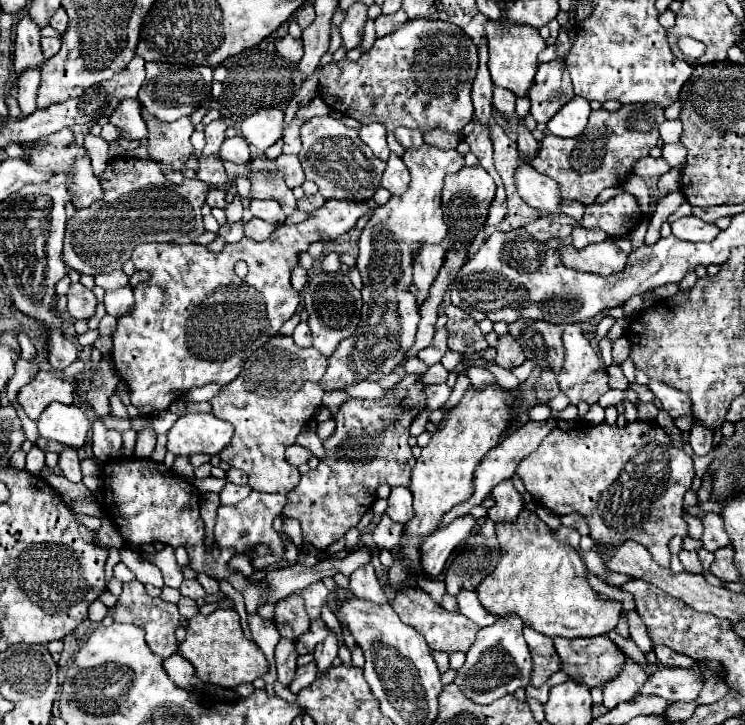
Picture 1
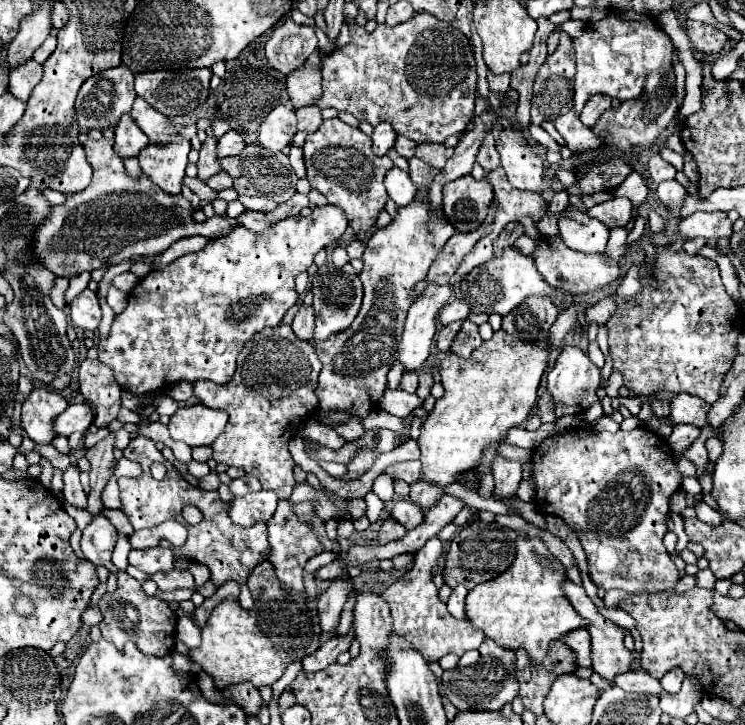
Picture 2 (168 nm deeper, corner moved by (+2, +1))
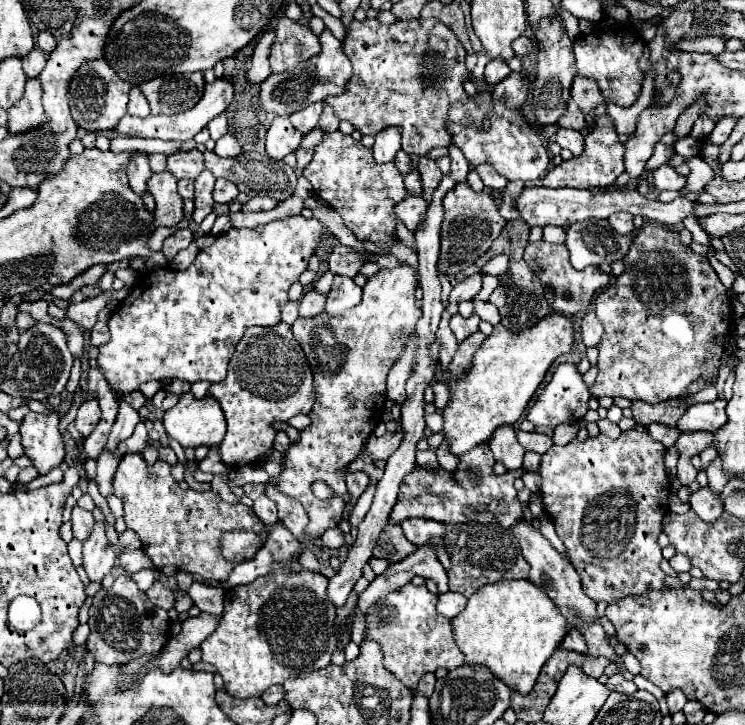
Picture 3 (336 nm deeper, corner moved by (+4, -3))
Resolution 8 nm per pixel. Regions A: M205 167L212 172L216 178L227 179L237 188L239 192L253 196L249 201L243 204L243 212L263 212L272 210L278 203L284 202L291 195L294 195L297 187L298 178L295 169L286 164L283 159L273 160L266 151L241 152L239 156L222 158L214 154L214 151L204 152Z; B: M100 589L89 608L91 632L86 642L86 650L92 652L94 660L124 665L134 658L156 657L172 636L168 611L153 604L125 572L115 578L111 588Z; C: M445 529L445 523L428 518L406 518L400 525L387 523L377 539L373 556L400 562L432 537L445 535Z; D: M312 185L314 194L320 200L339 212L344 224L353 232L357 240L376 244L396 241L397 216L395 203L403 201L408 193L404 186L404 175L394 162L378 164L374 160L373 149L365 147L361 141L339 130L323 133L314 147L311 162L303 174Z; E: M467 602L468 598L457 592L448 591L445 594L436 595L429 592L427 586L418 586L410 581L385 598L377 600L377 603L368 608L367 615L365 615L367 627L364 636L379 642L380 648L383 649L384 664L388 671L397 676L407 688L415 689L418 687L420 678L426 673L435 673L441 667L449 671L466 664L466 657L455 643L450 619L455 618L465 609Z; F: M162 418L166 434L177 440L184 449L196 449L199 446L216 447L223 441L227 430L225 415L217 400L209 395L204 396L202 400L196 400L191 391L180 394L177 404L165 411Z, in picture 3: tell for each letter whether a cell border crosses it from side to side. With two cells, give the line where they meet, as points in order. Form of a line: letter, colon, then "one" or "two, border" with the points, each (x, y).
A: two, border (253, 197), (263, 194), (272, 196), (278, 202)
B: one
C: two, border (400, 524), (404, 535), (417, 547)
D: one
E: two, border (438, 595), (435, 608), (449, 619)
F: one

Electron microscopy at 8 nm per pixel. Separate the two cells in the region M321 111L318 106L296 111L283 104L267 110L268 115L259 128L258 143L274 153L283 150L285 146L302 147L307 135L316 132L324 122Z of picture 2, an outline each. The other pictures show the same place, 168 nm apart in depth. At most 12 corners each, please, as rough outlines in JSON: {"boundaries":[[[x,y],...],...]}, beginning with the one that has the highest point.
{"boundaries":[[[279,104],[267,110],[258,143],[270,152],[292,145],[296,110]],[[318,106],[296,111],[298,129],[293,146],[302,147],[307,135],[324,122]]]}

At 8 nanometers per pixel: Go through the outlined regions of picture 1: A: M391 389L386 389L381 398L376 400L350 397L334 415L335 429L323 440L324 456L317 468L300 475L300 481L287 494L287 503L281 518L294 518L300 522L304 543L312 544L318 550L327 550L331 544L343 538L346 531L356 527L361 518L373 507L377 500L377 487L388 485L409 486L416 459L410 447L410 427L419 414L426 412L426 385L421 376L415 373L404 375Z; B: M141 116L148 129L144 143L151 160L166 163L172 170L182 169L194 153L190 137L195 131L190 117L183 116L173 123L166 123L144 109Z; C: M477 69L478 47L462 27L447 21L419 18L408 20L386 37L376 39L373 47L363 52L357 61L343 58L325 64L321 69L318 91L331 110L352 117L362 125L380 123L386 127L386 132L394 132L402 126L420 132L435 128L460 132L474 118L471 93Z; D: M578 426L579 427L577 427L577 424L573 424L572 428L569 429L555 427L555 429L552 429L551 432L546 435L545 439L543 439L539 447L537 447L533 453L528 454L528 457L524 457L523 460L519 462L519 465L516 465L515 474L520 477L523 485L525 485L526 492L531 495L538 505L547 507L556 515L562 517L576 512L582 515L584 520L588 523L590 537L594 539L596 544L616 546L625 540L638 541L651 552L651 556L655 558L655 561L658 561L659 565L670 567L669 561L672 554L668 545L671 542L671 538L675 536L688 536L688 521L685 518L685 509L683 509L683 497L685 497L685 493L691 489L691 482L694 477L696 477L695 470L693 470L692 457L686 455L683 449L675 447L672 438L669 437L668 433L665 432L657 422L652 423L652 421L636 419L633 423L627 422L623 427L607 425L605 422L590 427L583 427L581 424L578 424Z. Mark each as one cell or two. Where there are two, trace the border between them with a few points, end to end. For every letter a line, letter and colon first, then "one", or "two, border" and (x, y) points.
A: one
B: one
C: one
D: one

